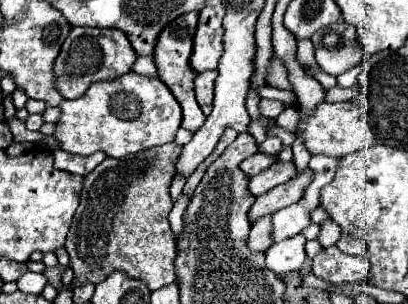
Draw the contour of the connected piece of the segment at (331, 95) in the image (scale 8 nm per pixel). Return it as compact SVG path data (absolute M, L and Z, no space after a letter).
M336 85L332 89L326 91L325 101L328 103L350 101L358 95L358 92L358 85L355 85L351 88L346 88L346 90L339 89L339 86Z

